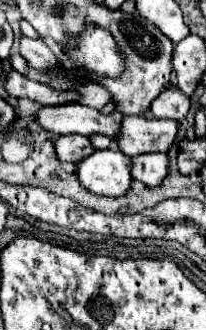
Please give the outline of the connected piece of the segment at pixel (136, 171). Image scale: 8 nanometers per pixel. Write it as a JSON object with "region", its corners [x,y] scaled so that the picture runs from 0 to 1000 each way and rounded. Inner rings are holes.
{"region":[[[714,464],[636,476],[636,536],[704,555],[714,567],[762,567],[801,542],[811,470],[801,464]]]}

